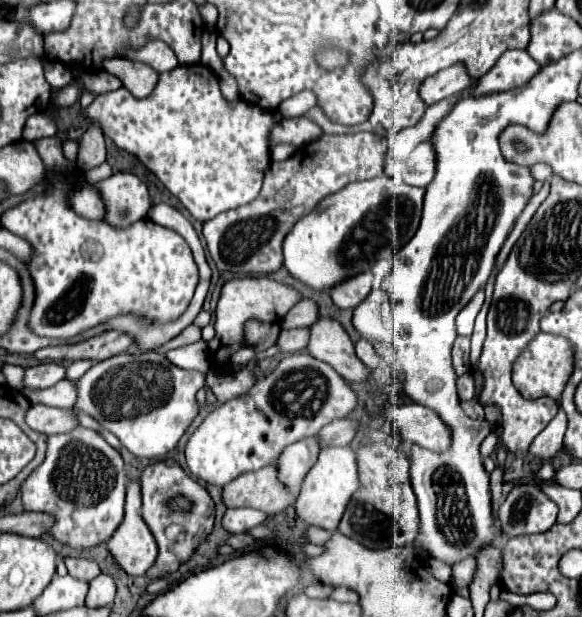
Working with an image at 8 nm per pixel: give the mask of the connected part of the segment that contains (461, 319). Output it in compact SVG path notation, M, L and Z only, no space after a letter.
M478 292L478 294L468 302L468 306L456 316L456 334L458 334L458 336L472 336L474 318L476 318L476 314L480 312L482 304L484 304L484 292Z

